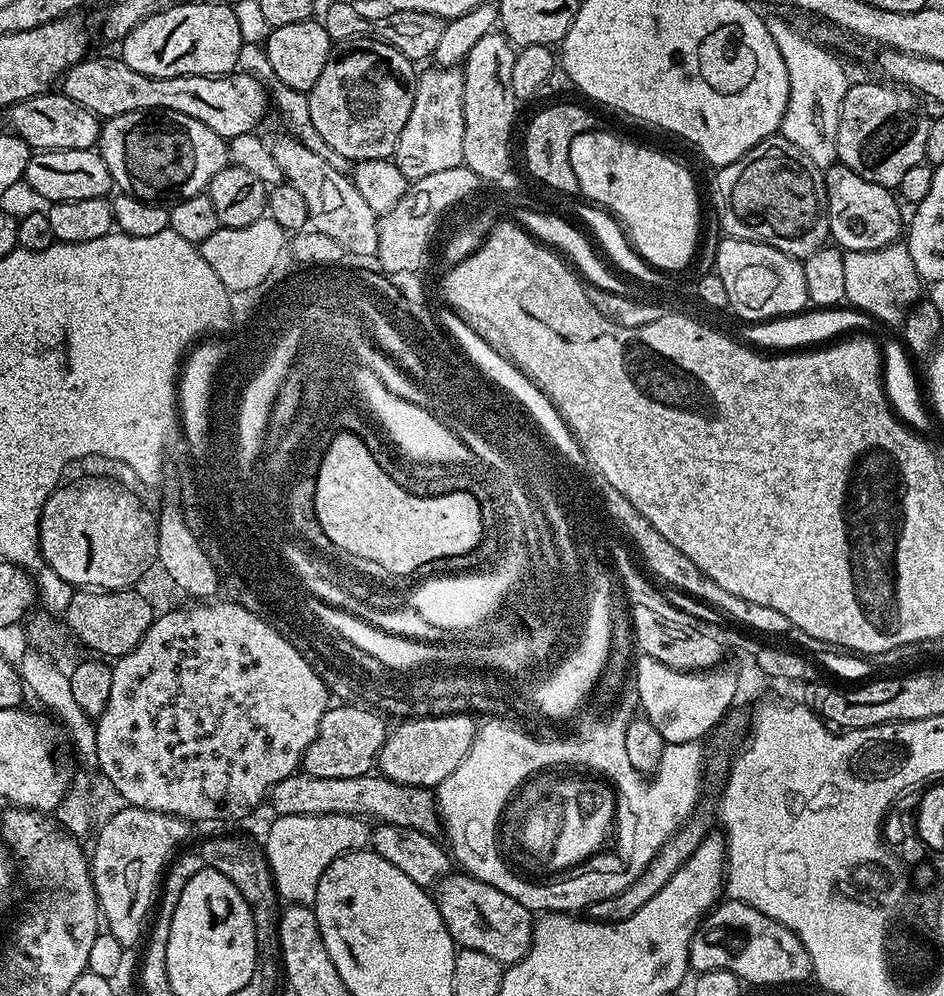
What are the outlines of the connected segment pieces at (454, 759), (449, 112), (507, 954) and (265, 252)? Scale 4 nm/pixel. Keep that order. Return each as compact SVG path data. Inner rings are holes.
M462 714L405 719L397 723L400 725L393 727L384 739L378 759L379 771L386 779L399 784L435 789L460 770L462 758L468 756L472 742L472 736L468 733L476 723L471 715ZM444 728L451 728L452 732L444 732Z
M432 66L429 72L419 73L414 106L410 110L410 118L406 118L406 126L402 126L402 138L398 138L394 157L398 170L402 170L410 182L438 174L438 170L454 170L463 165L463 89L464 73L459 67Z
M456 875L445 876L434 888L438 914L442 914L442 922L446 922L452 943L466 950L490 954L490 958L505 966L518 963L532 945L533 913L528 912L522 902L510 898L510 894L494 890L494 886L478 878Z
M261 218L258 222L250 222L250 226L241 228L222 226L214 230L214 234L210 234L210 238L206 238L198 247L202 258L206 258L210 265L210 270L218 274L222 286L226 286L229 293L251 293L251 284L256 284L268 272L268 268L272 267L273 260L276 260L283 230L271 218Z

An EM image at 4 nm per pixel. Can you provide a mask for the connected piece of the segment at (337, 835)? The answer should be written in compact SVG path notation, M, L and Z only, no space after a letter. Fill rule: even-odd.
M276 816L273 821L268 828L268 841L263 841L262 847L272 872L275 895L288 904L315 905L318 882L326 866L342 854L363 849L370 840L369 825L358 816Z

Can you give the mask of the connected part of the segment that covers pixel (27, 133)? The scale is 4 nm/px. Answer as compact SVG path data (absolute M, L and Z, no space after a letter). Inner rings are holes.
M45 91L41 95L30 97L9 107L6 114L11 131L28 143L33 150L51 150L53 148L95 149L100 138L101 117L95 116L86 106L66 98L59 91Z

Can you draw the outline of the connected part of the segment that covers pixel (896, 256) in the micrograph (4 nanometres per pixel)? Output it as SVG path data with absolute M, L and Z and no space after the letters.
M897 242L869 252L850 252L845 255L845 301L853 309L859 309L877 321L888 320L895 312L904 314L921 299L922 281L914 270L907 243Z

